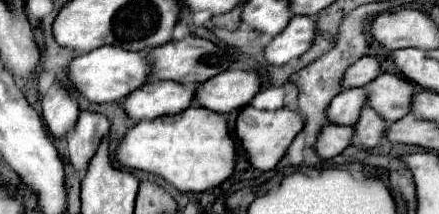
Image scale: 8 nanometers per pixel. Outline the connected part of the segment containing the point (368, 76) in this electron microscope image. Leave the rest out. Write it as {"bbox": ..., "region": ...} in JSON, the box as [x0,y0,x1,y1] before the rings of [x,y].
{"bbox":[343,57,381,87],"region":[[[363,57],[359,59],[355,65],[349,67],[347,75],[345,75],[345,83],[343,87],[365,87],[367,83],[371,83],[377,75],[381,73],[381,63],[377,57]]]}

